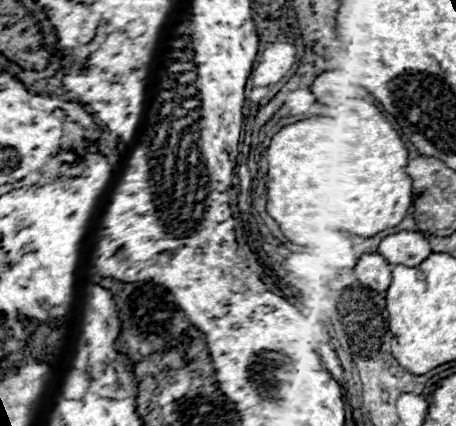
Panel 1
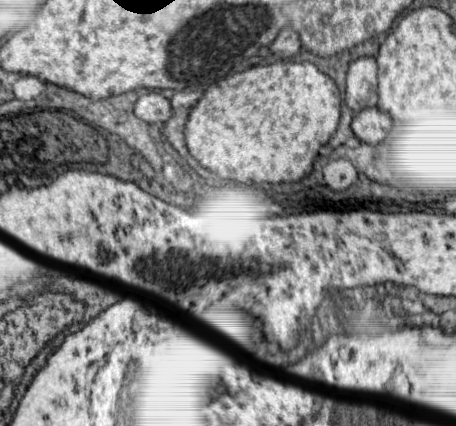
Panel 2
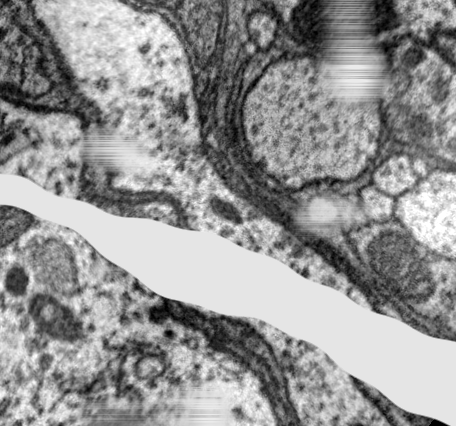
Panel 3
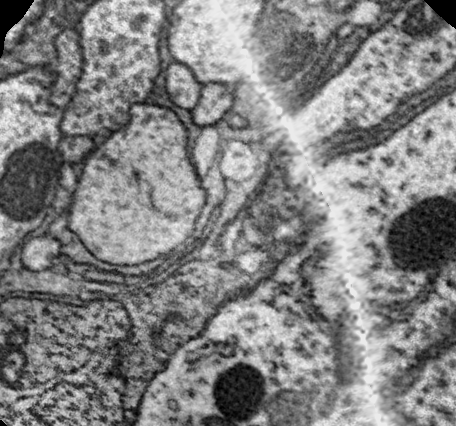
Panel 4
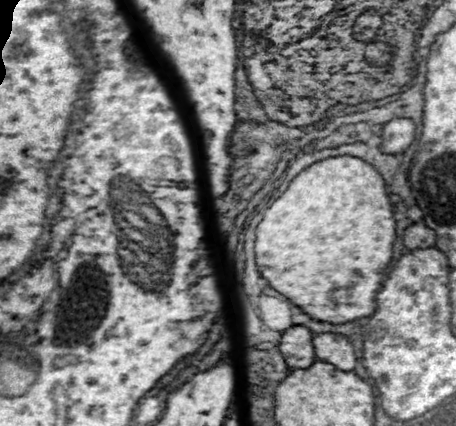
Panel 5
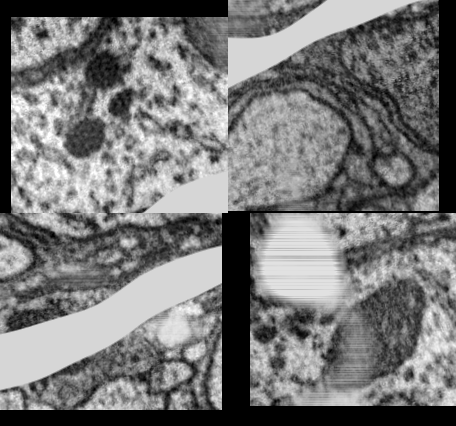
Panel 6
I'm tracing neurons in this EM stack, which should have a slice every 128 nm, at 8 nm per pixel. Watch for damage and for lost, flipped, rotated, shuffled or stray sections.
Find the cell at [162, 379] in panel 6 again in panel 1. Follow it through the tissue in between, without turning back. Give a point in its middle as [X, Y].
[373, 271]

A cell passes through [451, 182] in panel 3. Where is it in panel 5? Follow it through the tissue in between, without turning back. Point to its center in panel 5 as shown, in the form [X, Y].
[326, 416]

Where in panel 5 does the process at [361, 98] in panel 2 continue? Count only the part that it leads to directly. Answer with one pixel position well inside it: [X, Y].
[333, 347]

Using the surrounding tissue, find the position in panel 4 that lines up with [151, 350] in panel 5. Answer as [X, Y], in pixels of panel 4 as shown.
[379, 157]

